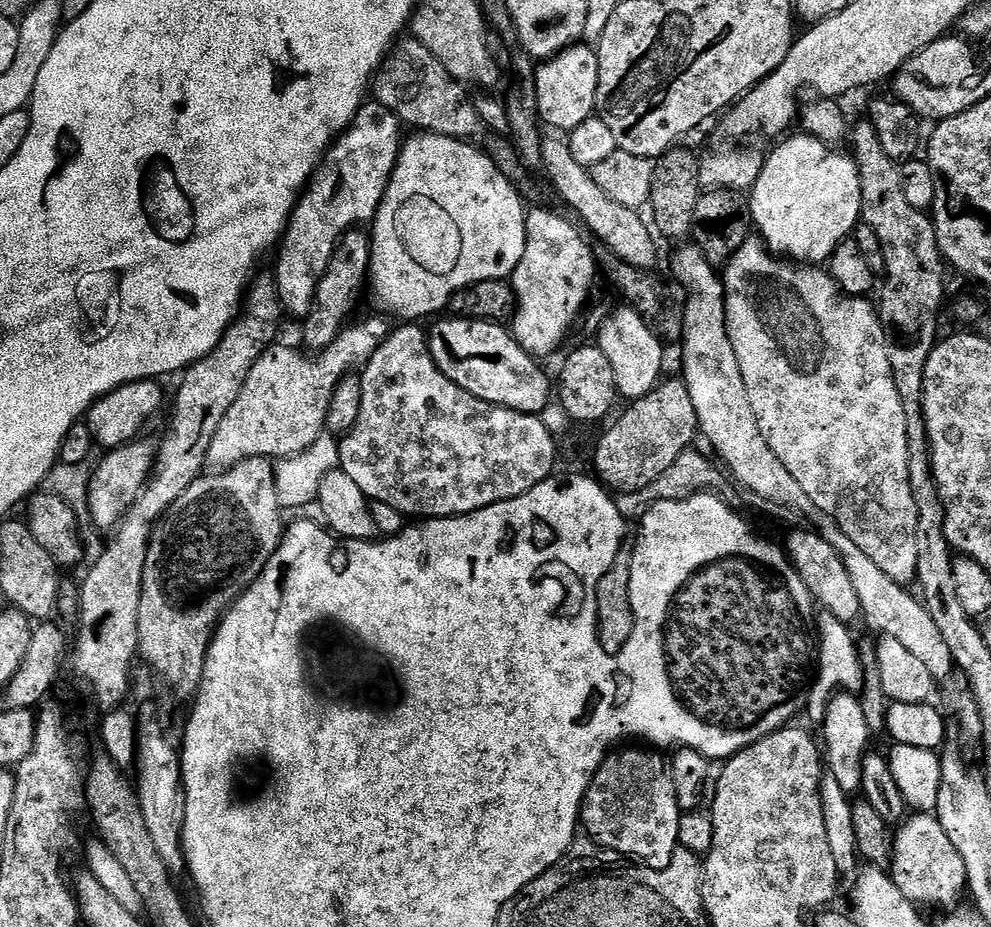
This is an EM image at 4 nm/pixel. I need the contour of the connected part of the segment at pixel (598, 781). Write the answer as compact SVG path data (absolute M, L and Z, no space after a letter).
M640 746L624 747L609 752L601 762L599 770L594 774L588 793L584 795L584 805L580 807L580 824L586 836L600 848L617 852L618 855L629 857L641 865L663 868L669 864L671 856L675 854L682 831L682 825L680 825L682 813L678 806L672 766L669 757L659 751L643 752L640 748L632 748Z

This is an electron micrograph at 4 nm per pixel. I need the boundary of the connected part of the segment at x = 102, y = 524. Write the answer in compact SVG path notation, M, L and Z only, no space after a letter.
M141 438L104 454L100 465L92 468L88 487L88 509L92 515L93 525L97 524L100 528L108 528L107 530L115 529L120 519L136 504L137 498L148 484L148 479L151 478L152 470L156 466L157 451L155 443L151 444L148 438Z

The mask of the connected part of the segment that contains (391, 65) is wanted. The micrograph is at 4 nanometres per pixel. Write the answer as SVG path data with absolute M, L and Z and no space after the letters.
M415 38L401 39L393 47L372 83L375 103L386 106L403 125L431 135L472 140L482 129L482 121L467 92L467 87L454 79L442 62Z

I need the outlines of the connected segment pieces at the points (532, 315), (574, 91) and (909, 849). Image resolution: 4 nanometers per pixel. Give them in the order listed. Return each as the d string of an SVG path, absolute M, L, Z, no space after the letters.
M548 206L529 207L526 215L526 254L510 277L516 292L516 314L510 321L510 331L524 352L543 358L567 338L572 323L587 306L596 276L598 280L598 265L593 245L584 241L585 233L575 223L551 212Z
M583 42L557 53L552 59L546 59L535 69L534 79L536 82L536 97L538 98L538 110L541 121L552 128L557 128L557 133L569 134L576 127L582 125L596 112L596 95L598 94L598 58L597 49L588 47Z
M909 815L907 819L895 829L892 846L893 852L890 875L898 886L898 890L902 890L902 894L910 903L917 906L929 904L932 908L940 907L944 908L940 910L952 910L963 901L960 900L963 896L965 899L968 886L966 862L962 862L962 854L958 854L958 849L955 848L954 842L950 842L950 837L946 834L946 830L942 830L942 826L937 822L935 815Z

